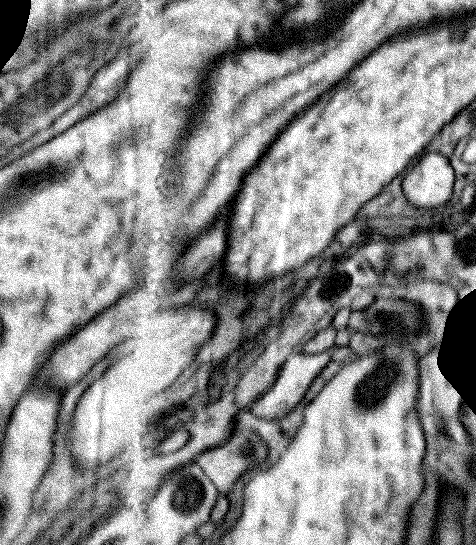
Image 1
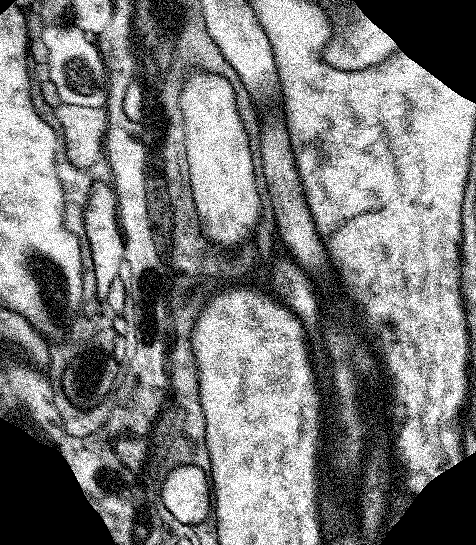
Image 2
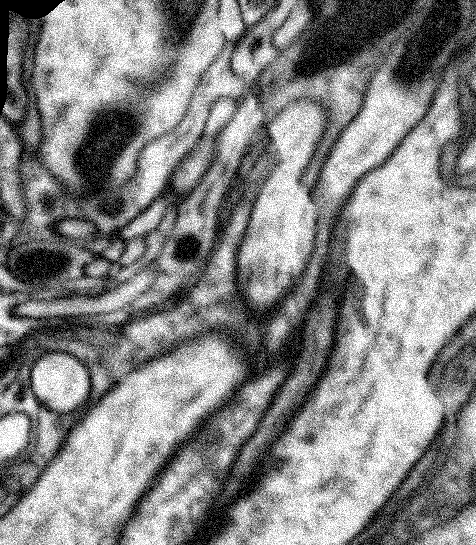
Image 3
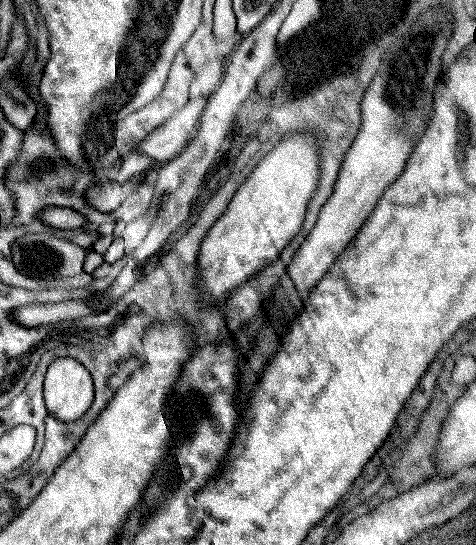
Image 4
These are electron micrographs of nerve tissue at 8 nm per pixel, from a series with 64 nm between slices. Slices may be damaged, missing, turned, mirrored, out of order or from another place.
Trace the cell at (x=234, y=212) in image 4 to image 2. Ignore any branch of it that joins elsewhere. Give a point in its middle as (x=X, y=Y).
(x=224, y=180)

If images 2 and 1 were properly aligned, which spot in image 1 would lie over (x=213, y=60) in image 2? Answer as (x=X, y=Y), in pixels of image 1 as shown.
(x=74, y=432)

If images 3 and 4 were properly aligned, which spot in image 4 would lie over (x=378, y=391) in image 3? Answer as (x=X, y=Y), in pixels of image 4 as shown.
(x=359, y=345)

